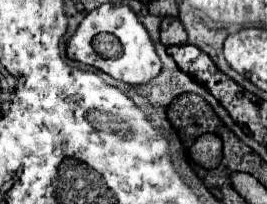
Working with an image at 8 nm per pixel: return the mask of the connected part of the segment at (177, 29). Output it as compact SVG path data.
M173 16L163 18L163 22L161 22L161 42L165 46L187 44L187 32L177 18L173 18Z

